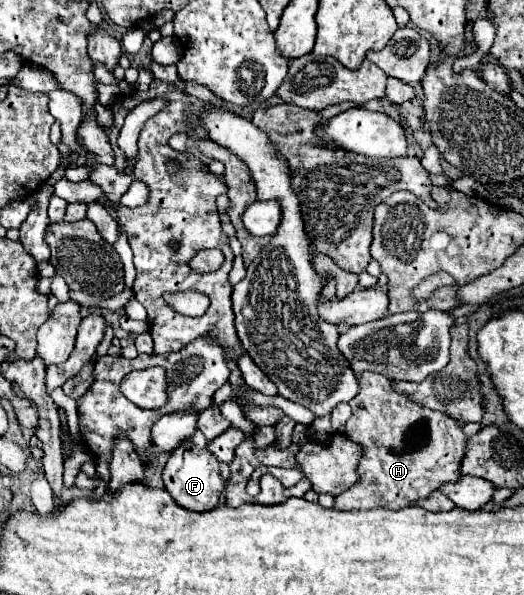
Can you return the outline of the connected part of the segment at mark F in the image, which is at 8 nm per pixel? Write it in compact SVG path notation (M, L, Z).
M192 440L180 442L180 446L176 446L170 452L170 458L162 470L162 480L164 480L164 486L170 492L170 496L180 506L194 510L194 512L206 512L206 510L212 510L214 506L218 506L218 496L224 488L224 482L218 472L218 460L214 458L214 454L208 448L198 448Z

